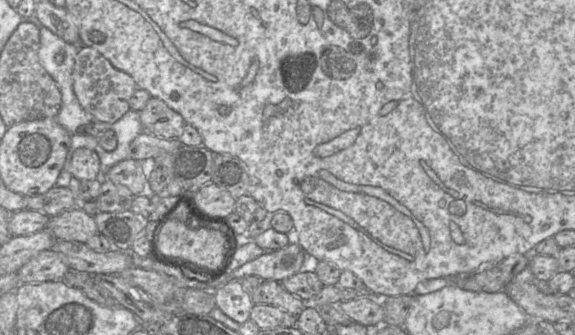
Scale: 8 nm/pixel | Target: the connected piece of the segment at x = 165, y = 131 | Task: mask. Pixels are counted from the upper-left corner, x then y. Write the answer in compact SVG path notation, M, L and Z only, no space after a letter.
M152 96L139 115L143 132L159 138L178 138L186 124L178 112L171 109L164 101Z

